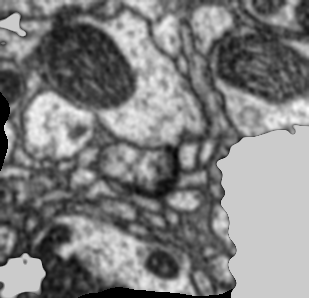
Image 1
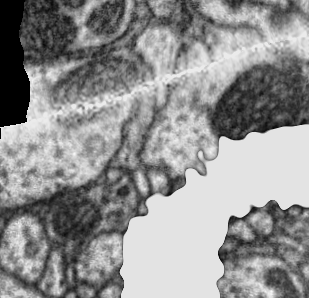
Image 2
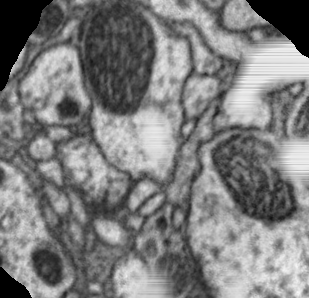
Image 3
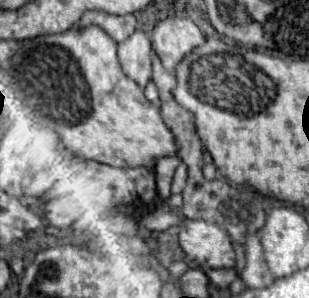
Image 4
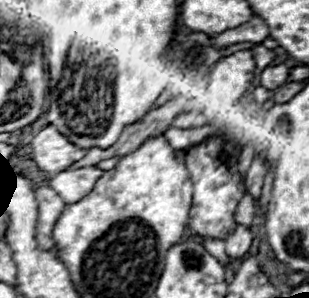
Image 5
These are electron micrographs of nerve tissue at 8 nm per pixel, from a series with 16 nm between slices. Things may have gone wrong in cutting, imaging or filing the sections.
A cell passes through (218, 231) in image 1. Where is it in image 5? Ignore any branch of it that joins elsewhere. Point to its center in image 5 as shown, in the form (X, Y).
(232, 73)

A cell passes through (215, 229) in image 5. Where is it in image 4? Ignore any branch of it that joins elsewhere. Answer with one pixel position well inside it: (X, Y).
(134, 192)

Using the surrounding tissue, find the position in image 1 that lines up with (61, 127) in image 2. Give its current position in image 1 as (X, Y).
(283, 105)

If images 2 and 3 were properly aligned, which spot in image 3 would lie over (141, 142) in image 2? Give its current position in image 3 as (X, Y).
(178, 169)

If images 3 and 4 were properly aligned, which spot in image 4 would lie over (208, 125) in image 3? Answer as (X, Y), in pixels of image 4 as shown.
(164, 74)

